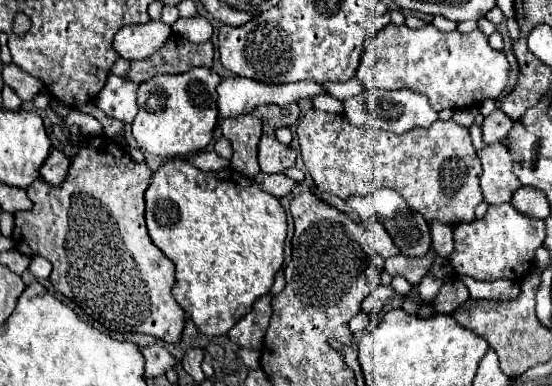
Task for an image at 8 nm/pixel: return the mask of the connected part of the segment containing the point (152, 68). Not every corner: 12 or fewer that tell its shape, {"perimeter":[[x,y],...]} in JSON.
{"perimeter":[[179,33],[147,59],[131,61],[133,83],[211,67],[213,43]]}

